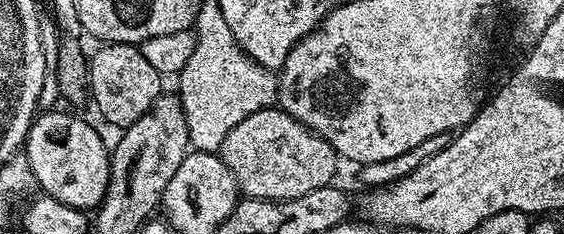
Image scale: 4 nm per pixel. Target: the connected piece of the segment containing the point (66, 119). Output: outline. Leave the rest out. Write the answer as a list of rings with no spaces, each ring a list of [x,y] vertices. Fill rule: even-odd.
[[[44,109],[27,133],[25,155],[35,176],[36,187],[46,197],[69,204],[69,208],[94,211],[102,204],[111,179],[109,146],[85,119],[57,109]]]

